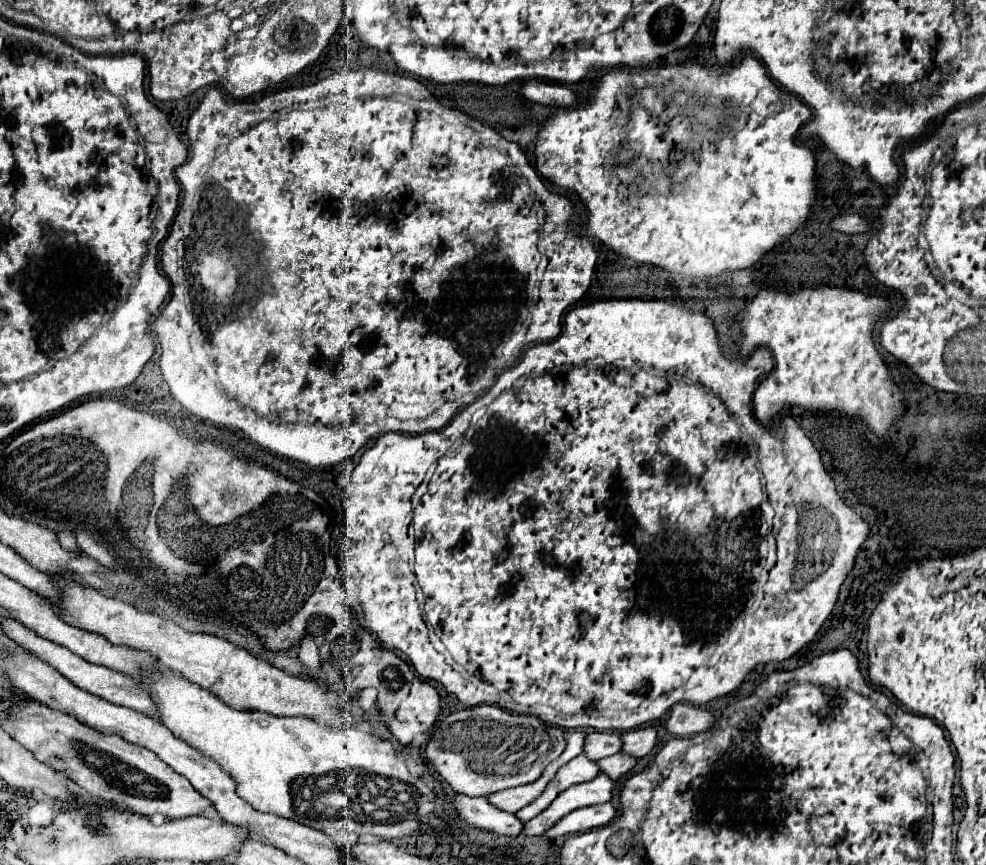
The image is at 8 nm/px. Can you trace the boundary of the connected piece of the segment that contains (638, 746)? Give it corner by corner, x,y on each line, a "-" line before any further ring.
653,727
627,731
627,733
621,735
621,743
623,743
621,753
631,755
635,759
641,759
641,757
645,757
653,749
655,739
657,739
657,731

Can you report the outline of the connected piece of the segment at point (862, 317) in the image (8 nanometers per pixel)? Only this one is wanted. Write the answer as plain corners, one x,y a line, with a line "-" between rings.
839,287
801,289
793,295
761,291
737,317
737,325
743,333
739,343
741,353
749,355
753,349
767,345
775,357
773,371
765,377
755,393
753,403
757,419
765,425
771,425
773,419
777,419
781,411
787,409
787,405
801,405
811,411
841,411
849,417
859,417
875,433
887,433
893,421
903,413
901,391
881,361
871,335
875,321
887,311
887,307
889,303
883,297
867,297
859,291

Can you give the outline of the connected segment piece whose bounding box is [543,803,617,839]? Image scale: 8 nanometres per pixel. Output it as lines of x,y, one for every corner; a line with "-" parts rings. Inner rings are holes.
601,803
601,805
595,805
595,807
591,805
591,807
585,807
585,809
575,809
573,813
565,815
561,821
557,821
557,825
547,829
543,833
543,837
545,839
557,839
557,837
571,835
571,833
591,831
595,827
607,825
615,815
617,815
617,811
611,803

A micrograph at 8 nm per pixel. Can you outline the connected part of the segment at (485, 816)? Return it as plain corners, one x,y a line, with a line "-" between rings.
455,795
453,797
455,813
475,829
493,831
499,835
519,835
523,829
523,823
513,817
513,813
505,813
499,809
493,809
485,797
467,797
467,795

